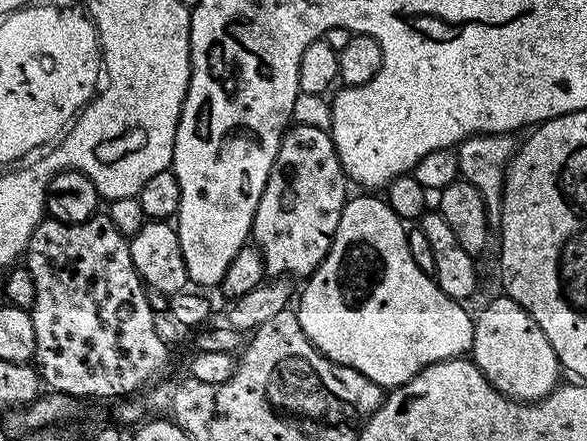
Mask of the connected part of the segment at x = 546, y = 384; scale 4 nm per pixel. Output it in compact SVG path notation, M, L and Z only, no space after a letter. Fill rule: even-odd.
M504 300L500 309L487 309L483 318L477 321L473 329L473 360L478 365L484 377L493 388L498 389L504 397L514 399L519 403L539 403L550 398L560 388L559 355L549 343L545 331L533 320L521 306L514 301Z

